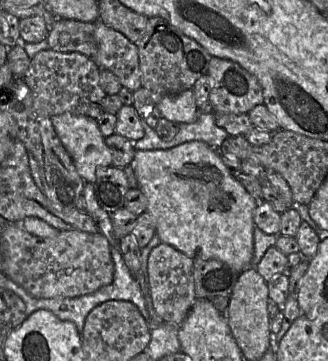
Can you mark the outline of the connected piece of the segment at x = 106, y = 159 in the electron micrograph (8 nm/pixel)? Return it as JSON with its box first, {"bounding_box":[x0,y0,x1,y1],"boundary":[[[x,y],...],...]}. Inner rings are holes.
{"bounding_box":[51,113,112,184],"boundary":[[[63,113],[51,117],[53,128],[71,156],[78,175],[93,184],[112,165],[112,154],[97,120]]]}

